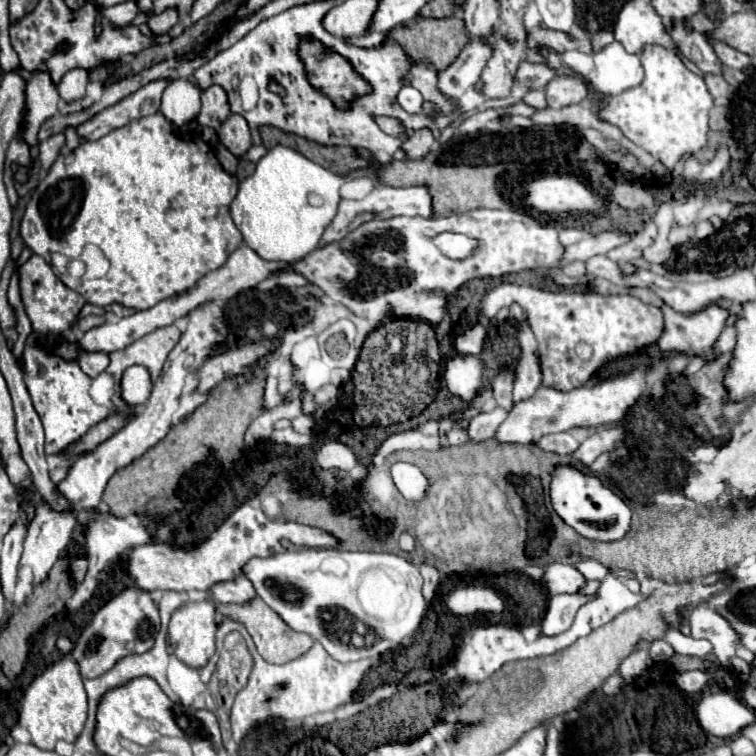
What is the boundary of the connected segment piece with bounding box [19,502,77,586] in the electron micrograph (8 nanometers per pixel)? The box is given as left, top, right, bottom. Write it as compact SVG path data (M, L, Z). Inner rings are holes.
M39 502L37 504L37 514L29 526L29 532L27 532L27 538L25 538L25 550L23 550L23 556L21 556L21 562L19 566L29 566L33 570L33 586L37 584L43 584L47 580L47 574L49 570L53 568L53 564L59 560L61 552L65 552L69 540L71 540L71 534L75 530L75 514L69 514L69 512L53 512L49 510L47 504Z

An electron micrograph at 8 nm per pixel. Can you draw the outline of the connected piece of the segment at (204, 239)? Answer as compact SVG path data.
M161 112L153 114L153 116L147 116L147 118L139 118L123 128L117 128L113 132L109 132L107 136L95 140L95 142L83 142L79 148L75 148L73 152L65 150L59 154L59 160L53 162L53 166L49 168L47 176L37 184L35 192L31 194L31 200L27 202L27 208L25 208L25 214L21 218L21 226L19 226L19 234L25 242L25 246L33 252L33 254L39 254L43 256L45 260L49 260L49 254L51 252L61 252L69 258L79 258L81 250L85 244L95 244L103 250L103 254L109 258L111 262L111 268L109 272L101 278L101 288L91 288L91 292L79 292L79 294L87 294L87 296L97 296L99 298L95 302L91 302L91 298L87 298L89 304L93 306L107 306L107 304L123 304L123 306L129 306L133 310L147 310L151 306L155 306L157 302L165 300L165 298L171 298L175 294L181 294L185 290L189 290L203 274L211 272L211 270L217 270L219 266L223 266L229 258L231 252L235 252L241 242L243 242L243 236L241 232L237 230L237 226L233 224L231 220L231 214L229 214L229 204L233 202L235 194L237 194L237 188L239 188L239 180L235 174L229 174L227 170L223 170L223 166L219 164L213 148L203 140L203 138L193 138L193 134L185 134L185 132L179 132L177 128L173 128L165 116Z

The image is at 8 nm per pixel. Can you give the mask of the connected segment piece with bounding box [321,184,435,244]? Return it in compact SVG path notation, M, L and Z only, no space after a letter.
M381 184L381 186L375 186L363 200L341 200L333 222L327 226L327 230L323 234L321 244L341 240L341 238L345 238L347 232L355 230L359 224L373 220L373 218L393 218L393 216L425 216L425 218L431 218L433 214L435 214L433 196L431 196L427 186L397 188L391 184Z

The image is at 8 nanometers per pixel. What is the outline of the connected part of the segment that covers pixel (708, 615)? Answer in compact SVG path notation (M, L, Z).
M699 606L689 616L691 622L691 636L693 638L707 638L713 648L715 656L721 664L727 664L735 656L735 648L741 642L737 630L731 630L727 618L723 618L717 610L709 606Z

